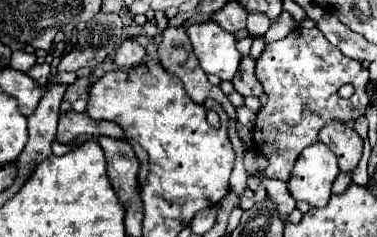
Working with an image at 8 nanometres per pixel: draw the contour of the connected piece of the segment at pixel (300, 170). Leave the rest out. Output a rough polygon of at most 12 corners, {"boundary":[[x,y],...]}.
{"boundary":[[324,143],[304,149],[288,191],[296,201],[324,207],[340,173]]}

